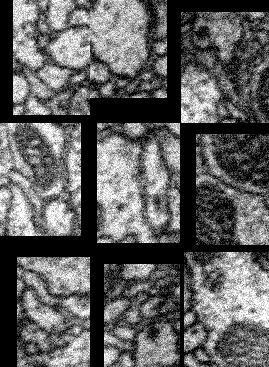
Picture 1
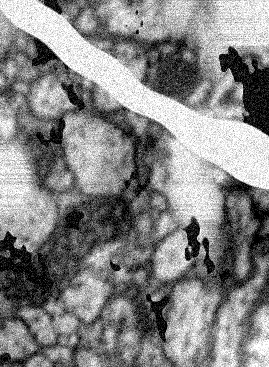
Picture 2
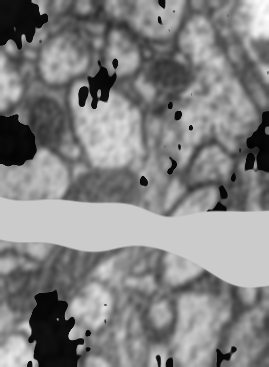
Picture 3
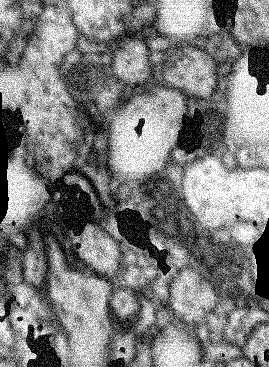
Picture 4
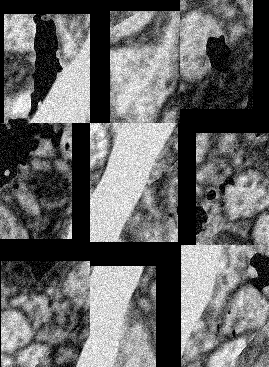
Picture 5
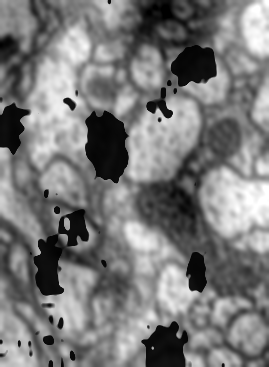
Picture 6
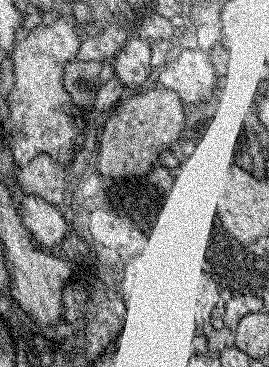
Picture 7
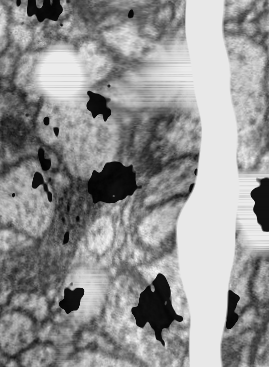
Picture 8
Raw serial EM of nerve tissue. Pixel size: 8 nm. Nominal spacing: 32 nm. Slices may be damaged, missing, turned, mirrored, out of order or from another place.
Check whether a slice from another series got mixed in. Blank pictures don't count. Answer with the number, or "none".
1

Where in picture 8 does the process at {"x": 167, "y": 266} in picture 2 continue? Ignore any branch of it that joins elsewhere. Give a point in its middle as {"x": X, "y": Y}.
{"x": 164, "y": 218}

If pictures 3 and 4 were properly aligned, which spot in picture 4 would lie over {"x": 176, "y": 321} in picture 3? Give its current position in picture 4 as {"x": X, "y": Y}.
{"x": 107, "y": 309}

